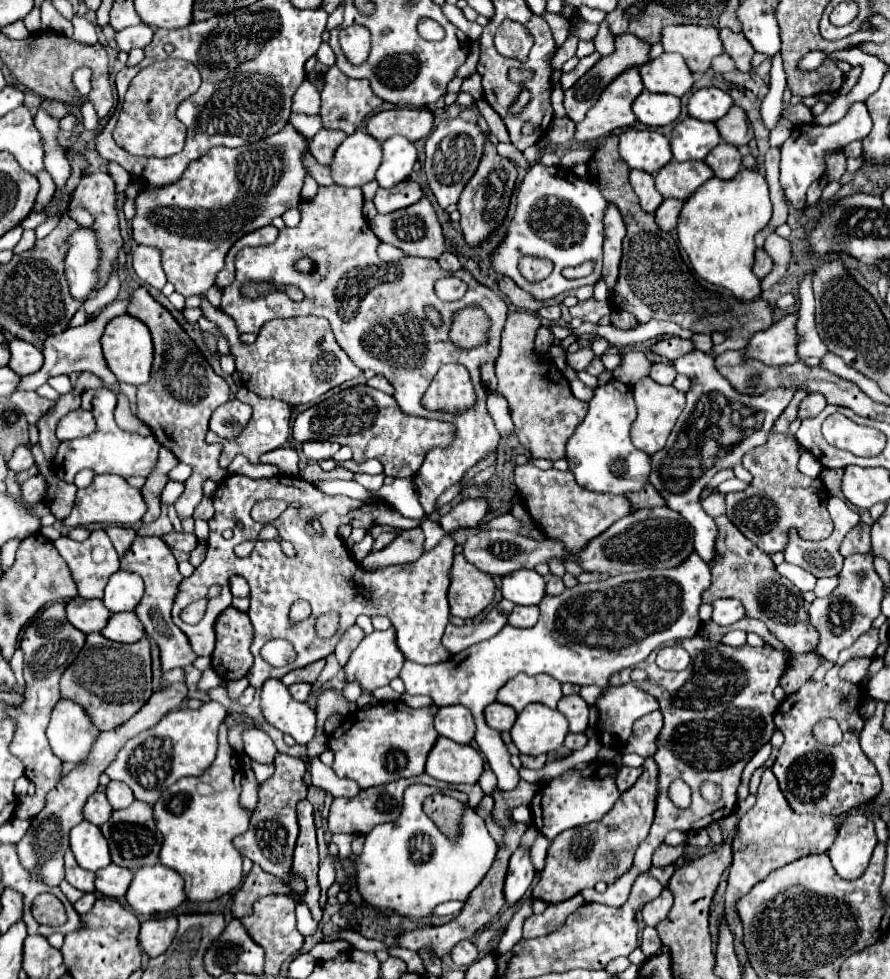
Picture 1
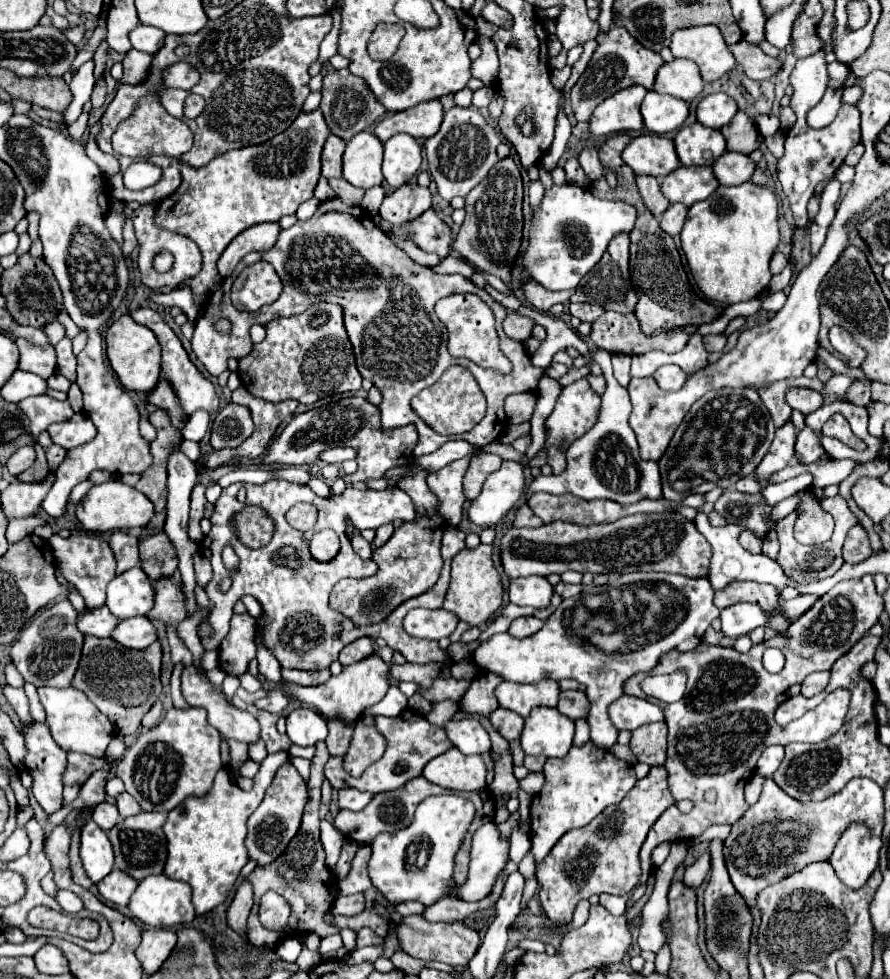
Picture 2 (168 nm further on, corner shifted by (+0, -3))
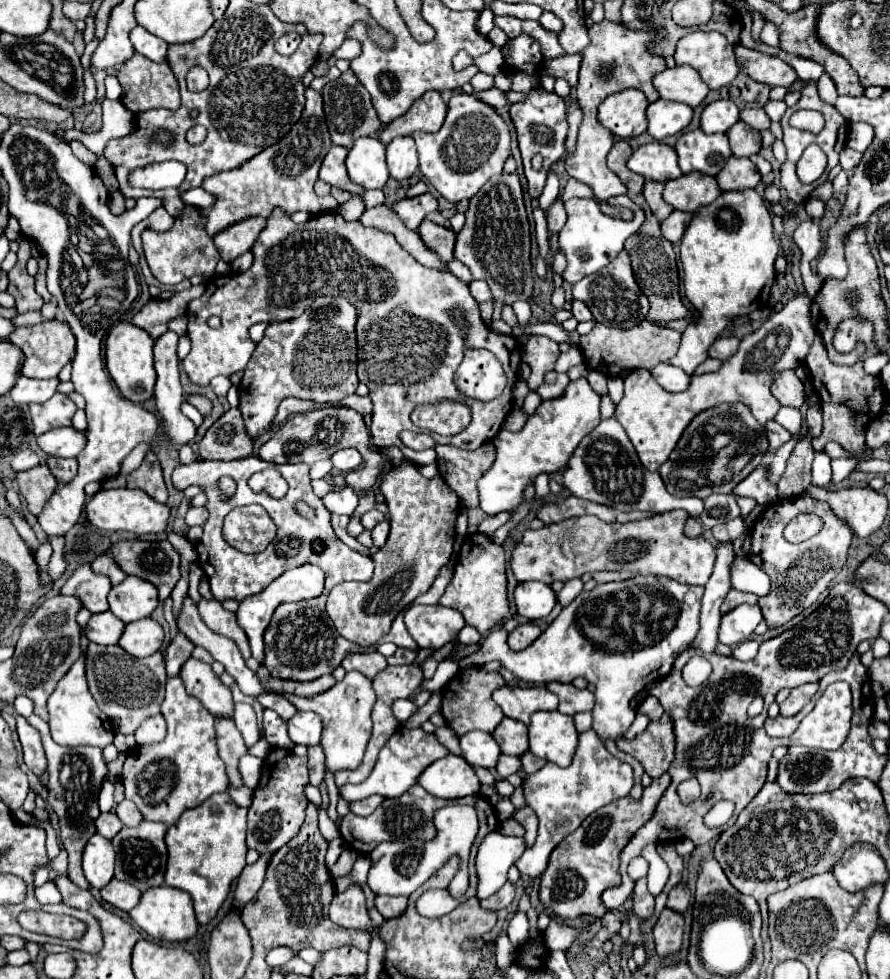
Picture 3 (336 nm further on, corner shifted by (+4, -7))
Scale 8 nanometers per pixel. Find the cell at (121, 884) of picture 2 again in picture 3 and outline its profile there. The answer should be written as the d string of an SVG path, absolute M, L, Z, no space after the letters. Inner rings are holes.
M116 878L106 888L102 888L100 894L102 894L102 900L110 902L112 906L116 906L124 912L130 912L140 900L140 890L138 888L134 888L132 884L126 884L122 880L116 880Z

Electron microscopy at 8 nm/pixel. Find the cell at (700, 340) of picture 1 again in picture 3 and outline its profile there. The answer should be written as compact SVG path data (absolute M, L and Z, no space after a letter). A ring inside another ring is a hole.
M720 336L712 346L710 346L710 358L718 358L718 360L728 360L732 354L736 354L740 346L740 338L736 336Z

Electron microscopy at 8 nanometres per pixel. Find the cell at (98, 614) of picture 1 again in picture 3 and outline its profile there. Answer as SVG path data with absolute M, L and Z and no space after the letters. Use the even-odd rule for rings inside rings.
M110 610L94 614L86 626L86 636L90 636L92 642L108 646L108 644L118 644L122 632L124 632L124 622L118 620Z

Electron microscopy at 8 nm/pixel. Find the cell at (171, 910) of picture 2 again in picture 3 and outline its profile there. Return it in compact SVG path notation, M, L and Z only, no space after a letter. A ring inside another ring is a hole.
M158 886L158 888L148 888L138 906L130 912L130 918L154 940L166 940L166 942L184 942L198 932L198 920L194 916L192 900L188 892L182 892L178 888L170 886Z

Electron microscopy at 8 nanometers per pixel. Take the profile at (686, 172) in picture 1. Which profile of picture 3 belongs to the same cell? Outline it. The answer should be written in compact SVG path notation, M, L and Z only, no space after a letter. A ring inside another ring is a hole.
M690 172L664 184L664 200L676 210L696 212L702 206L712 204L722 194L714 176L702 176L702 172Z

